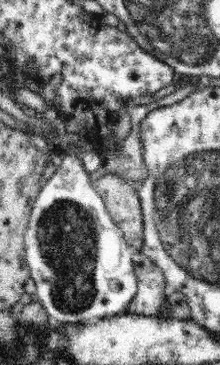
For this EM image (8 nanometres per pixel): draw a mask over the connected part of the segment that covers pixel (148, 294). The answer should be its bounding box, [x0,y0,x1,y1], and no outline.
[129,252,167,316]

